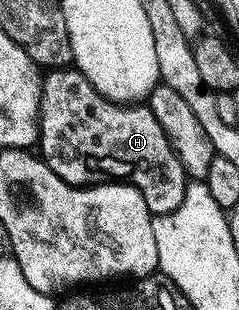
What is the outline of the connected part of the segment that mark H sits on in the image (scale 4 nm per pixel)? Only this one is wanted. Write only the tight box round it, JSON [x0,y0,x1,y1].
[40,69,188,215]

